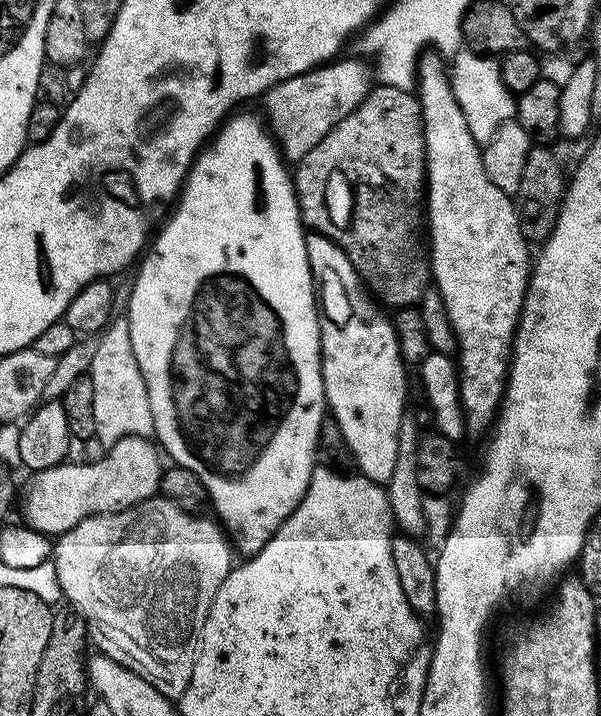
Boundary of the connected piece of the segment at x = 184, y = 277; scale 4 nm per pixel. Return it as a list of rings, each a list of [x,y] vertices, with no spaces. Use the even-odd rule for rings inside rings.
[[[239,112],[225,119],[207,147],[193,160],[174,204],[176,213],[163,221],[159,229],[161,232],[155,233],[150,247],[139,261],[140,269],[136,272],[132,293],[128,296],[126,319],[130,330],[130,346],[134,346],[134,358],[146,382],[152,421],[156,427],[155,439],[159,447],[166,456],[168,451],[169,461],[173,465],[193,471],[201,480],[210,501],[210,508],[212,506],[216,511],[215,519],[224,529],[233,549],[239,555],[241,552],[241,557],[247,558],[262,550],[266,542],[270,542],[270,538],[283,526],[286,518],[290,518],[290,514],[300,505],[300,497],[306,494],[310,466],[315,465],[318,460],[320,423],[326,415],[326,401],[320,373],[321,315],[318,311],[318,296],[314,291],[312,271],[308,265],[304,241],[306,228],[301,221],[300,207],[296,201],[294,176],[265,121],[261,117],[259,120],[252,112]]]

